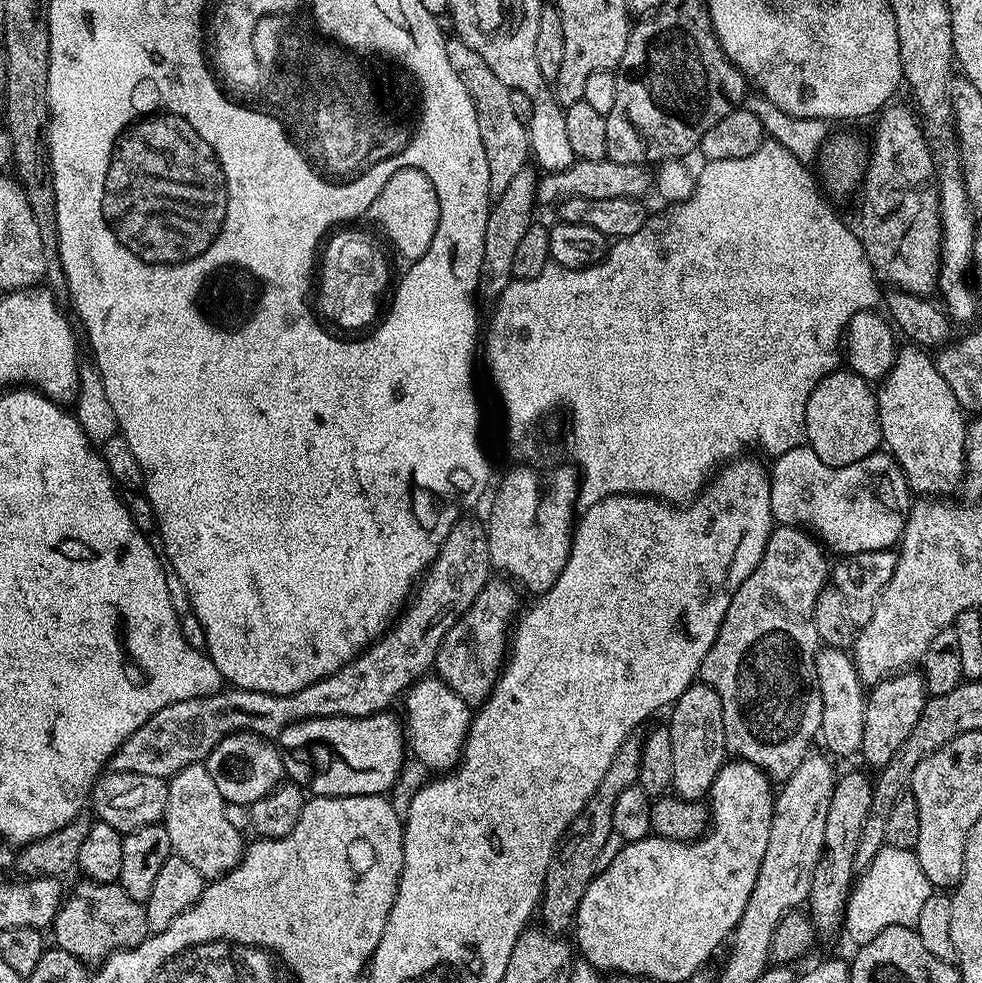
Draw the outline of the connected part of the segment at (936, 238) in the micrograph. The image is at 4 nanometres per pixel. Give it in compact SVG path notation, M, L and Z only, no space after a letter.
M897 102L889 103L887 107L885 107L883 111L881 111L879 115L875 117L875 120L874 120L874 123L876 123L876 129L874 129L872 132L872 153L870 153L869 156L866 156L866 171L863 173L863 176L862 176L862 189L864 188L864 201L862 201L860 204L860 228L858 227L858 235L859 235L860 241L862 242L862 246L866 250L866 258L870 262L872 271L876 273L877 281L884 283L884 280L885 280L885 282L889 284L887 286L889 289L899 290L901 292L908 292L911 294L911 296L922 296L922 297L928 298L933 295L931 292L935 293L937 291L937 288L940 282L940 247L942 246L942 222L940 221L940 193L937 188L938 168L937 168L937 165L934 163L934 156L932 160L932 152L930 149L928 149L928 147L930 147L930 141L922 127L921 121L918 119L917 113L913 111L911 107L909 107L910 109L908 109L906 105L896 104L896 103Z

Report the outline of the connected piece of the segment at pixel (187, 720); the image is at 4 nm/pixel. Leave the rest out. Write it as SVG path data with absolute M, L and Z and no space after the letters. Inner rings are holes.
M469 518L461 519L450 530L450 534L442 542L440 552L432 560L427 572L423 573L418 584L418 591L409 599L401 611L394 626L377 636L359 656L355 656L346 666L342 666L334 674L298 690L294 694L275 696L258 690L246 690L235 686L203 696L202 698L186 698L182 702L174 702L170 706L162 706L158 714L154 714L118 750L110 761L113 772L133 772L134 774L150 774L171 778L186 766L207 761L208 755L226 738L235 732L253 732L255 736L276 738L286 726L299 720L320 718L322 716L372 716L376 712L385 711L395 696L401 697L417 680L433 671L436 655L442 646L442 638L470 610L474 598L486 586L490 579L490 561L488 558L488 534L483 523L475 524Z

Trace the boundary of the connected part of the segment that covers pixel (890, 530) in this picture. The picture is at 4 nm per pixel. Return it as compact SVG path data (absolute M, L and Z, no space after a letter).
M807 444L784 451L771 465L771 512L785 527L803 527L837 555L892 548L903 536L912 492L891 453L877 450L850 467L826 466Z

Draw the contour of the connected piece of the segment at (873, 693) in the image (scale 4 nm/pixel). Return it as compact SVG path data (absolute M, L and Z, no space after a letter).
M905 670L871 685L864 702L864 725L862 726L862 742L858 753L869 764L872 770L879 770L894 758L894 750L910 738L910 730L918 726L918 718L924 709L929 695L924 687L924 678L919 671Z

